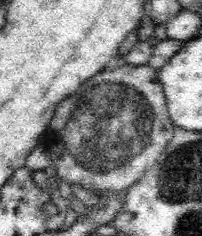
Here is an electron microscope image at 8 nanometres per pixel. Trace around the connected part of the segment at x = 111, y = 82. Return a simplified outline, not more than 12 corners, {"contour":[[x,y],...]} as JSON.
{"contour":[[114,65],[85,80],[59,143],[117,197],[174,134],[158,72]]}

